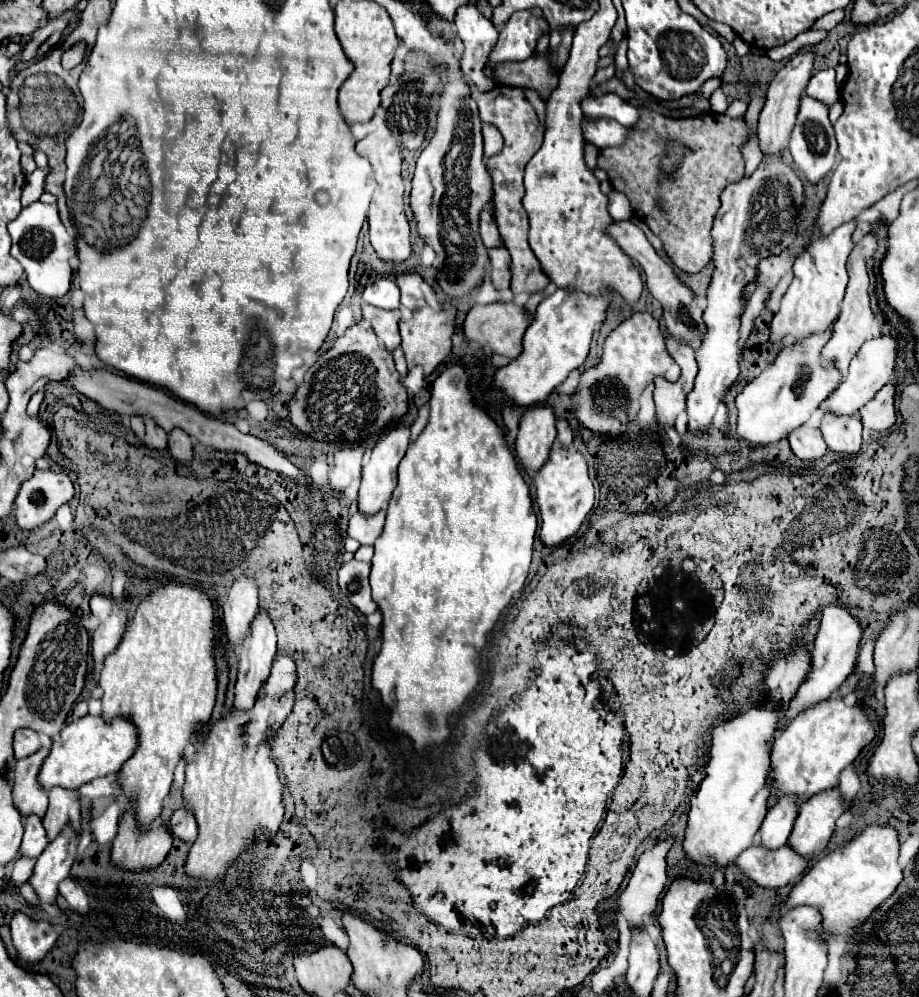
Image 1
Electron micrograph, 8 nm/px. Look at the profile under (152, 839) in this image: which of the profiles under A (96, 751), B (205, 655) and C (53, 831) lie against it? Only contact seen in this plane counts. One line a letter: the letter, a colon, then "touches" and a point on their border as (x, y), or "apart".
A: apart
B: touches (134, 820)
C: apart

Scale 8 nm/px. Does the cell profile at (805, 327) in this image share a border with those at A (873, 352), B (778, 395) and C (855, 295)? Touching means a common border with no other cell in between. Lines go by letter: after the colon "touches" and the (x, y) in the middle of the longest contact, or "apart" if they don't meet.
A: apart
B: touches (805, 339)
C: touches (845, 287)

